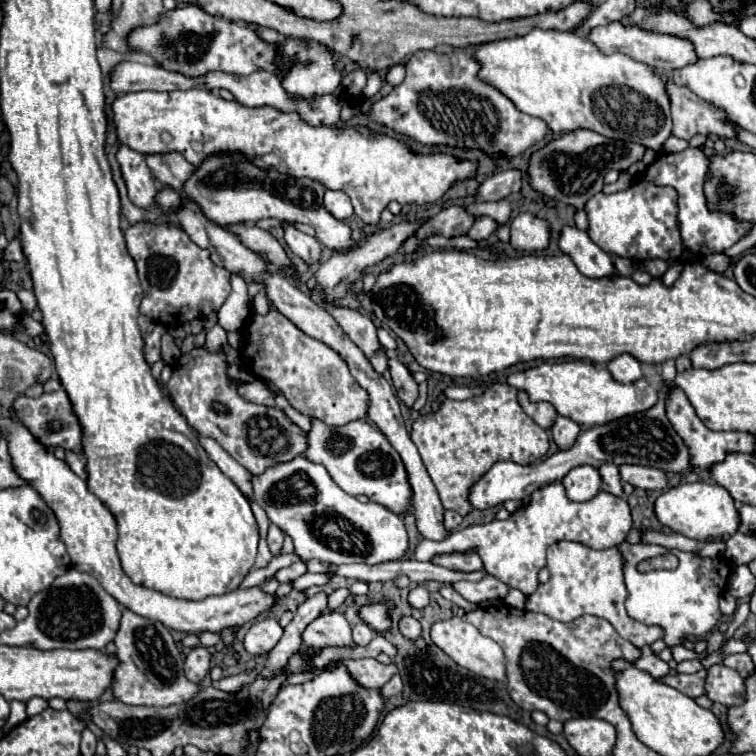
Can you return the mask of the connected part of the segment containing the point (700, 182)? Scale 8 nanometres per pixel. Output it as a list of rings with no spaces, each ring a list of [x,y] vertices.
[[[684,149],[680,153],[666,153],[662,157],[656,157],[656,161],[648,167],[646,179],[652,179],[654,183],[660,185],[672,185],[678,191],[678,219],[682,227],[682,239],[688,243],[688,247],[696,255],[712,255],[712,253],[722,253],[730,249],[734,243],[738,243],[744,235],[748,235],[754,227],[750,221],[740,221],[732,213],[724,211],[710,211],[708,201],[704,195],[704,183],[706,175],[710,169],[710,159],[702,149]]]

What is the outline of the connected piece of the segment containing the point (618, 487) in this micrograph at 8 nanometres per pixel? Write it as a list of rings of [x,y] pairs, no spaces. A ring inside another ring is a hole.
[[[604,463],[598,471],[600,471],[600,475],[602,475],[602,491],[612,493],[612,495],[616,495],[616,497],[624,497],[618,467],[612,465],[612,463]]]

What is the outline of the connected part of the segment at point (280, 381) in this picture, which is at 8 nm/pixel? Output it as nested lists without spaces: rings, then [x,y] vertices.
[[[252,313],[248,323],[248,343],[246,329],[242,331],[240,359],[256,379],[272,383],[294,409],[312,419],[338,427],[368,417],[368,391],[356,383],[346,361],[326,343],[302,333],[280,313]]]

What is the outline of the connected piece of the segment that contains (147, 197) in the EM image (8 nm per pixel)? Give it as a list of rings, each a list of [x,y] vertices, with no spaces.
[[[122,145],[116,153],[116,159],[120,163],[120,169],[128,187],[128,197],[132,199],[132,203],[142,209],[156,207],[158,187],[152,171],[146,165],[146,157]]]

